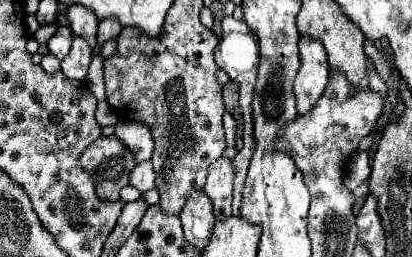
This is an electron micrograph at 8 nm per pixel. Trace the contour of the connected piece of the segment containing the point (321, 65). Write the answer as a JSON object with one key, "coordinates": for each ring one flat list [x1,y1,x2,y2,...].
{"coordinates":[[301,38,299,50,301,50,301,68,297,72,293,92,297,98,299,114,307,114,317,104,327,86,329,66,321,42,313,38]]}

